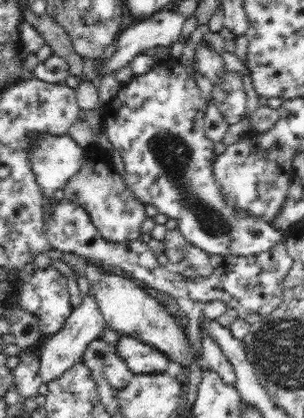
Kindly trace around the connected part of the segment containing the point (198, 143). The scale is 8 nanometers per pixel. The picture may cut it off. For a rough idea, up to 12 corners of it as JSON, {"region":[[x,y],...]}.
{"region":[[182,64],[133,75],[101,127],[140,202],[225,259],[285,231],[213,173],[206,95]]}

